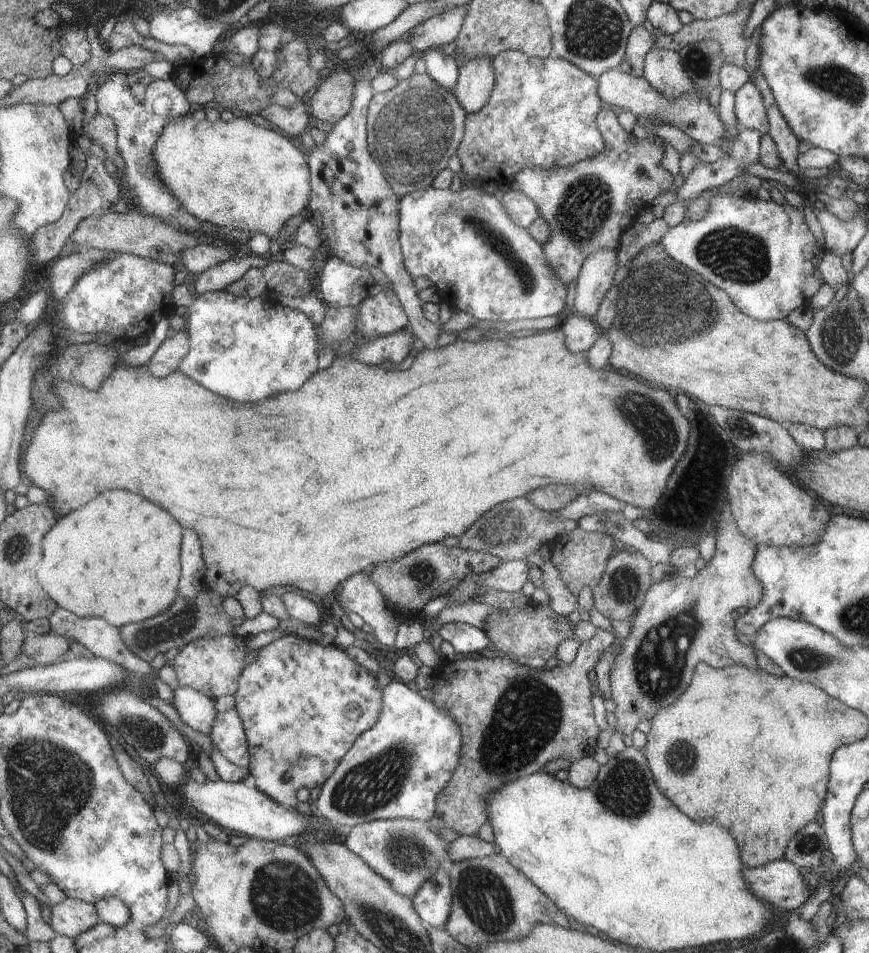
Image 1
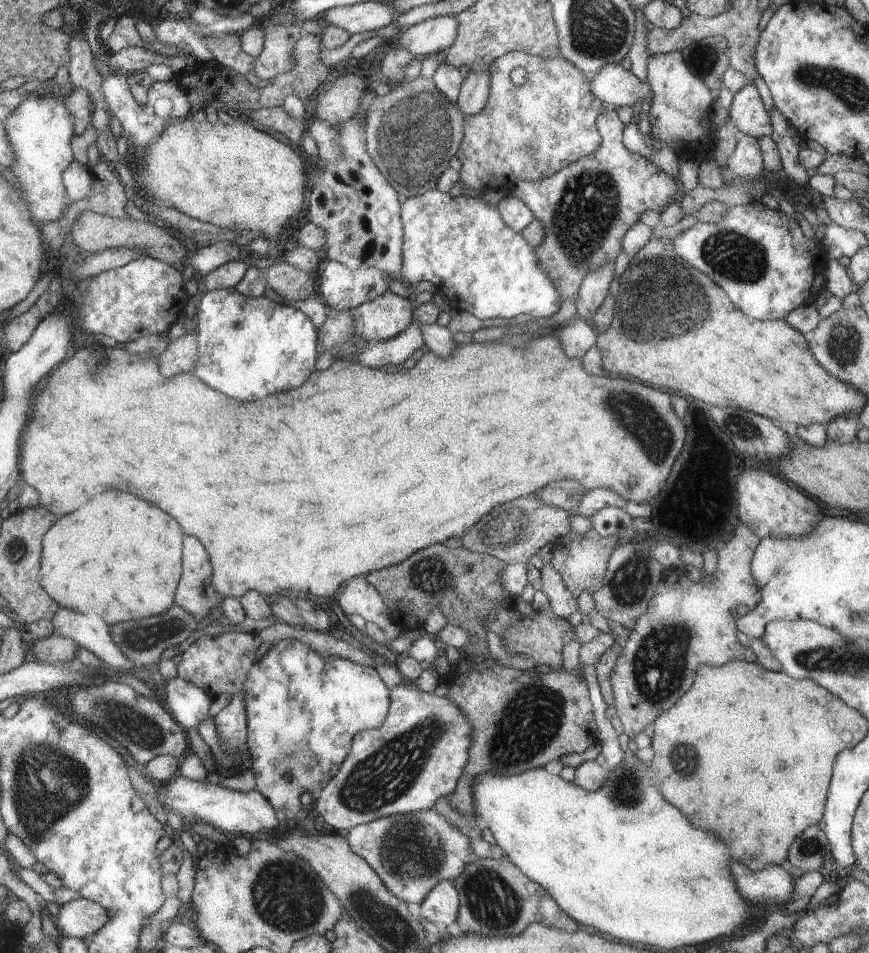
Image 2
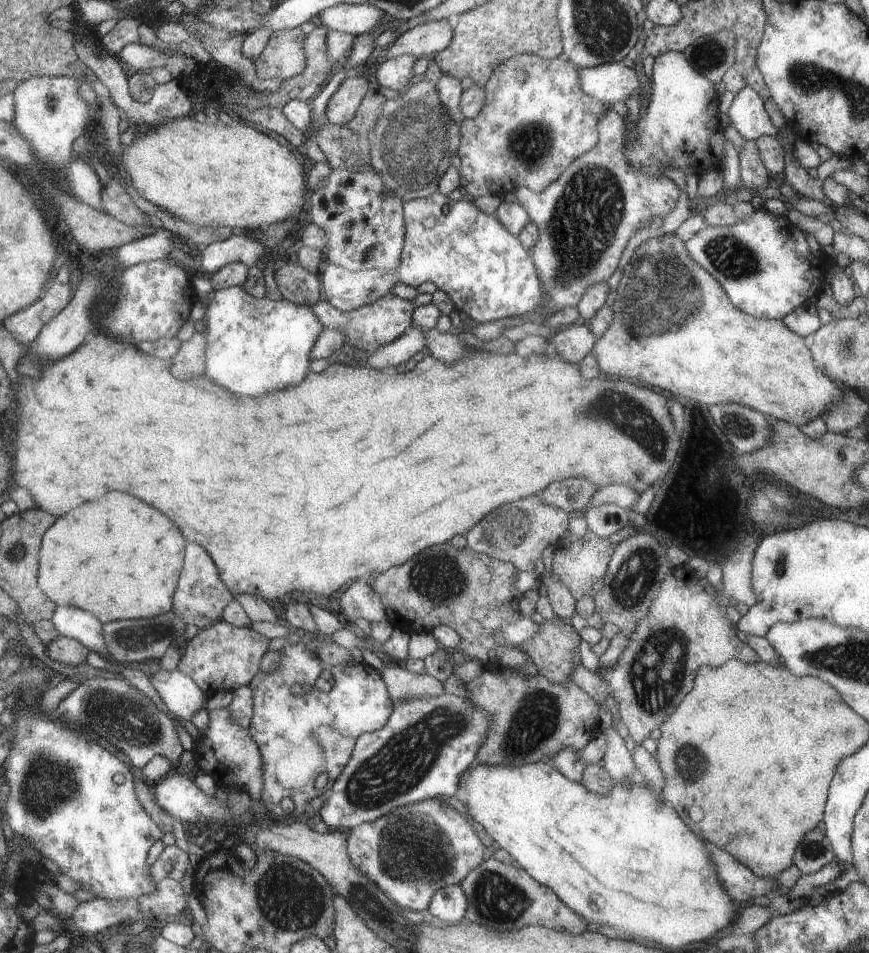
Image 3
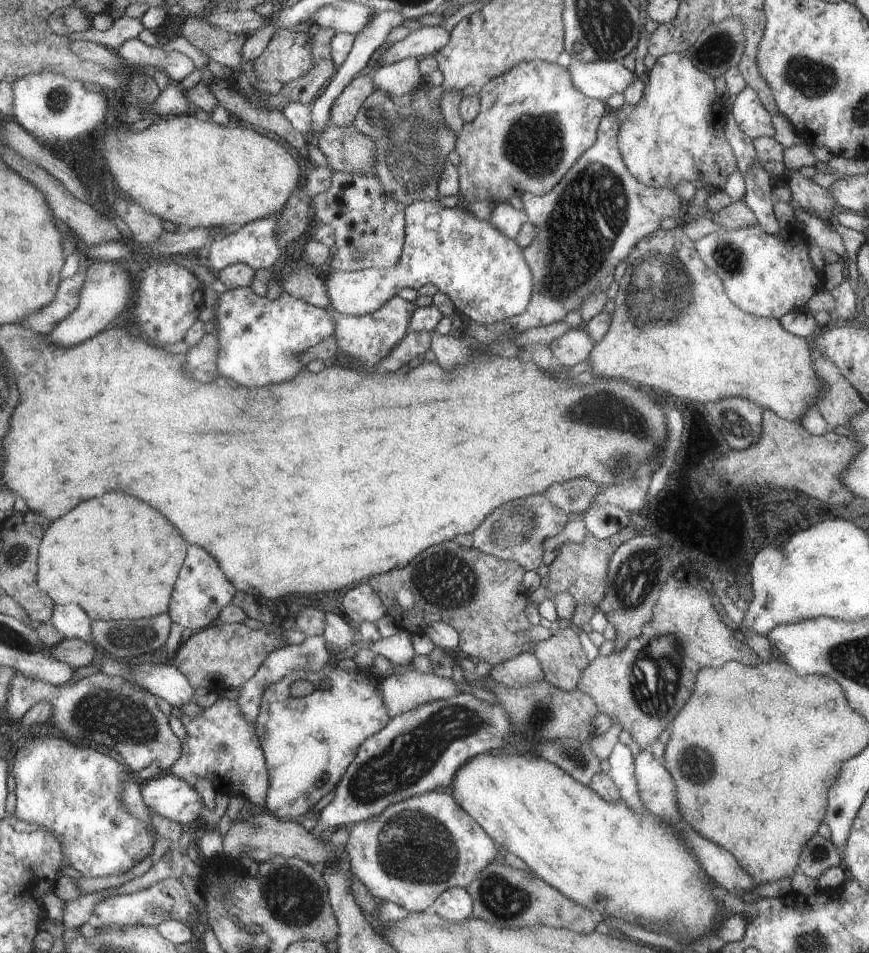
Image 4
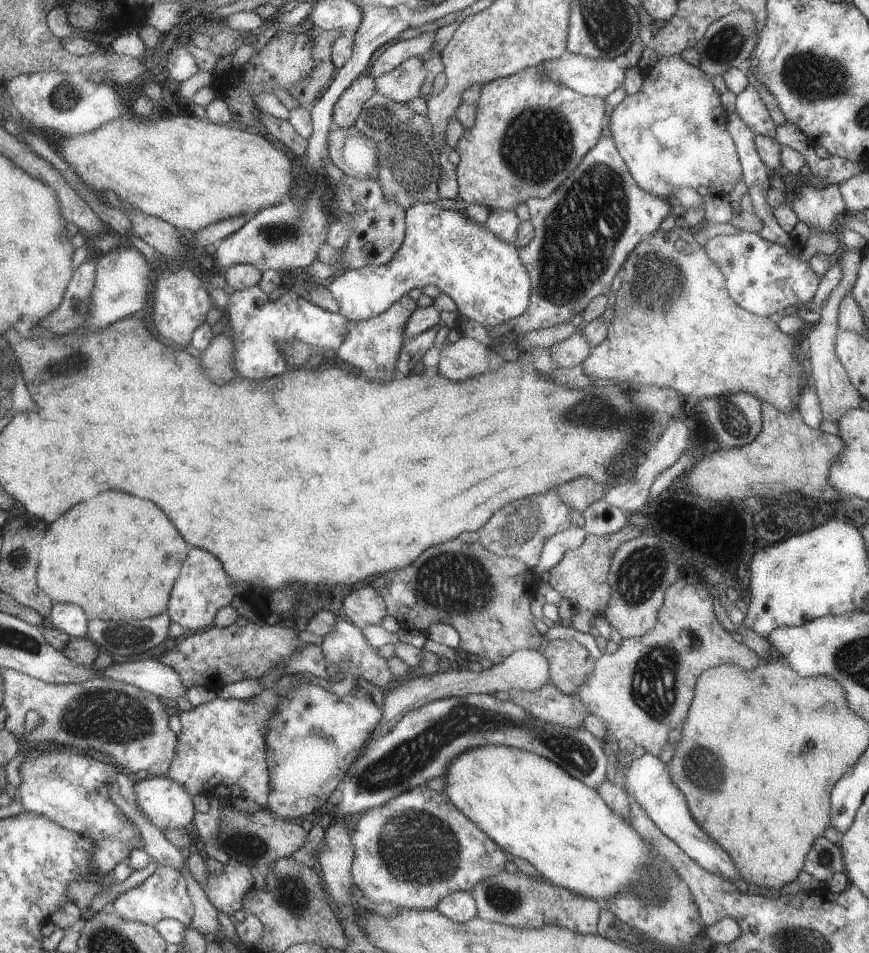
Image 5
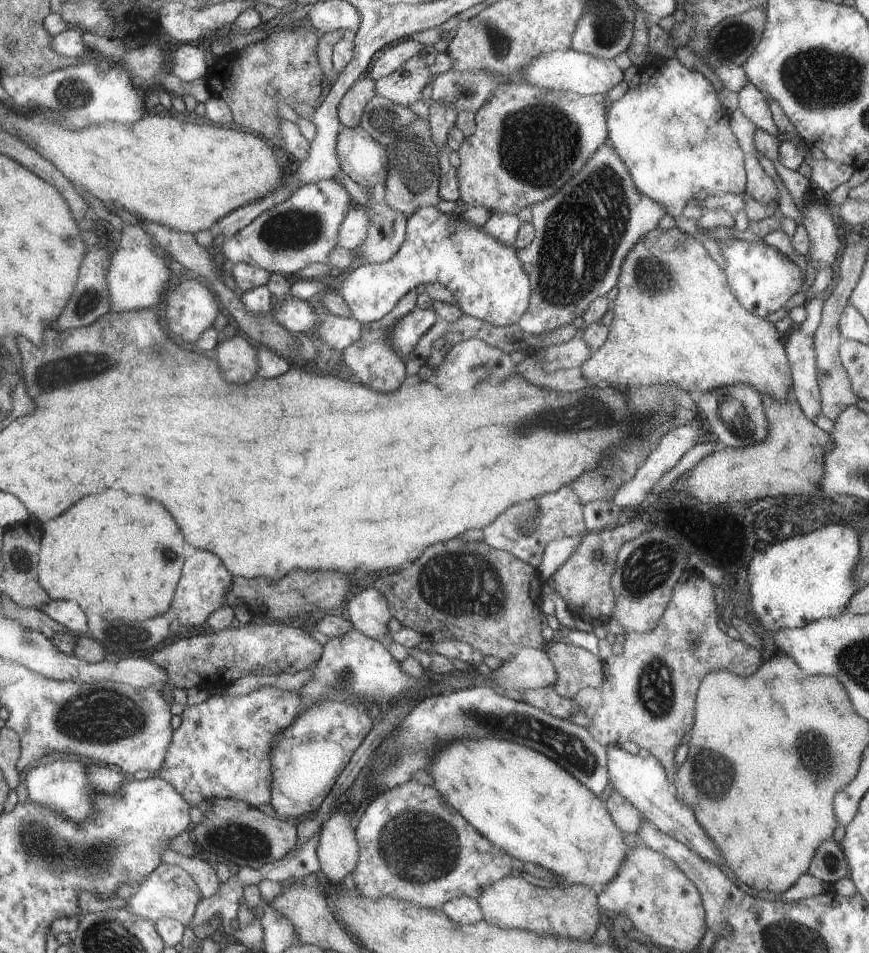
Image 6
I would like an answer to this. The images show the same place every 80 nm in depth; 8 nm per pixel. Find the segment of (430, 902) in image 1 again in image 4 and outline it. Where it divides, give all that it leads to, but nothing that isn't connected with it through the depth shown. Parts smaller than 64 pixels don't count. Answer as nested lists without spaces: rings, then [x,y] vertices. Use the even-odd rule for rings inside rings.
[[[452,887],[442,892],[434,910],[442,918],[449,921],[462,922],[473,916],[473,900],[466,889]]]

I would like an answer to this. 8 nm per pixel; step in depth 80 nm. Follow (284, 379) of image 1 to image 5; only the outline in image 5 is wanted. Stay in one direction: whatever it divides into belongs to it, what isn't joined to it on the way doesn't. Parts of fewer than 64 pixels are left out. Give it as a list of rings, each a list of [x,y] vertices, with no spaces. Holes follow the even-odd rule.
[[[260,285],[247,288],[243,291],[236,291],[231,297],[232,302],[226,313],[230,316],[230,324],[234,332],[232,338],[235,340],[235,364],[238,364],[238,368],[242,368],[242,376],[250,378],[250,380],[266,380],[266,378],[278,376],[290,368],[278,348],[278,343],[282,341],[290,343],[298,339],[305,342],[306,346],[310,346],[311,348],[327,349],[336,353],[341,344],[345,342],[347,333],[349,332],[348,318],[342,316],[339,312],[333,313],[320,308],[308,299],[299,297],[291,290],[284,290],[282,296],[274,302],[268,299],[267,292],[263,288],[260,288]]]

